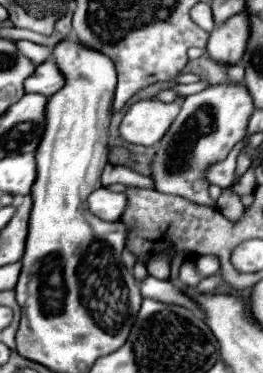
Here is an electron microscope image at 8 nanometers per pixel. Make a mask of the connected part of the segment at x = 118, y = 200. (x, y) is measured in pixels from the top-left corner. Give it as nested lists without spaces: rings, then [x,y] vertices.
[[[99,188],[95,190],[91,196],[89,196],[89,210],[107,220],[107,222],[113,222],[113,220],[119,220],[127,208],[127,196],[125,194],[117,194],[109,188]]]

